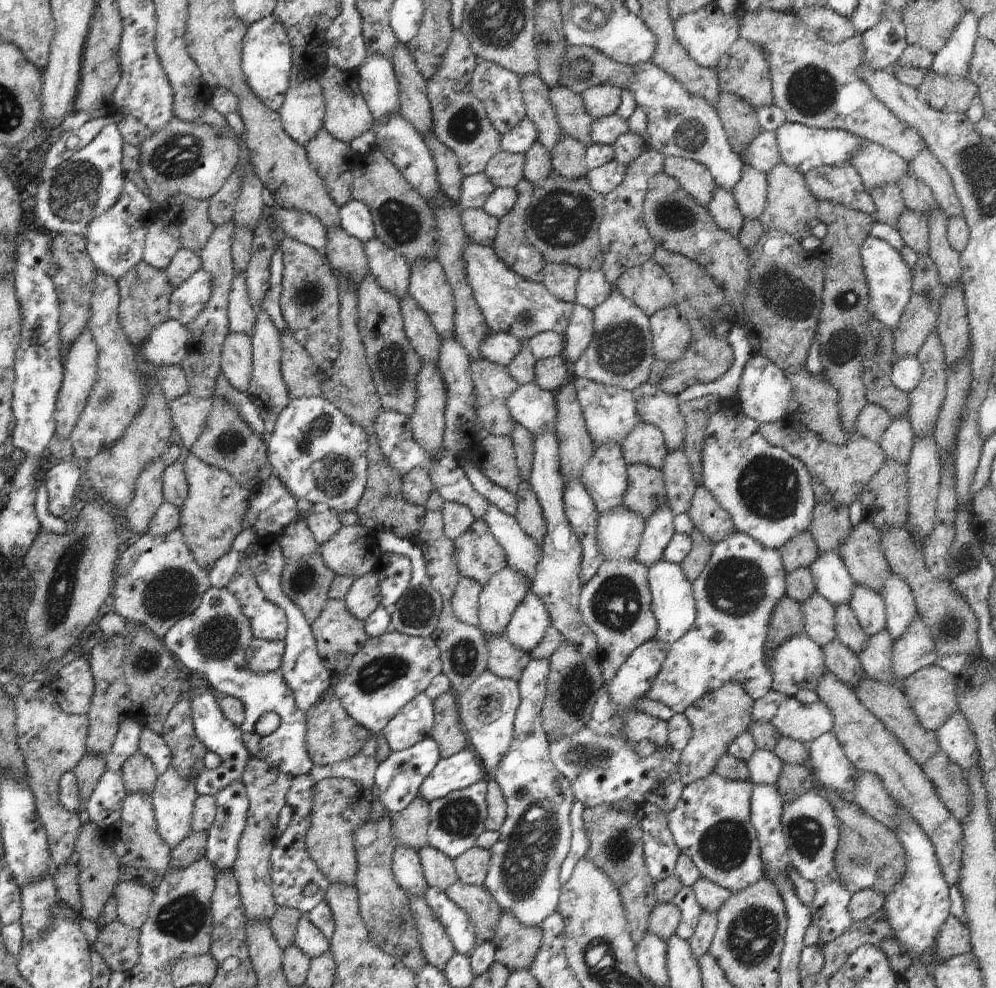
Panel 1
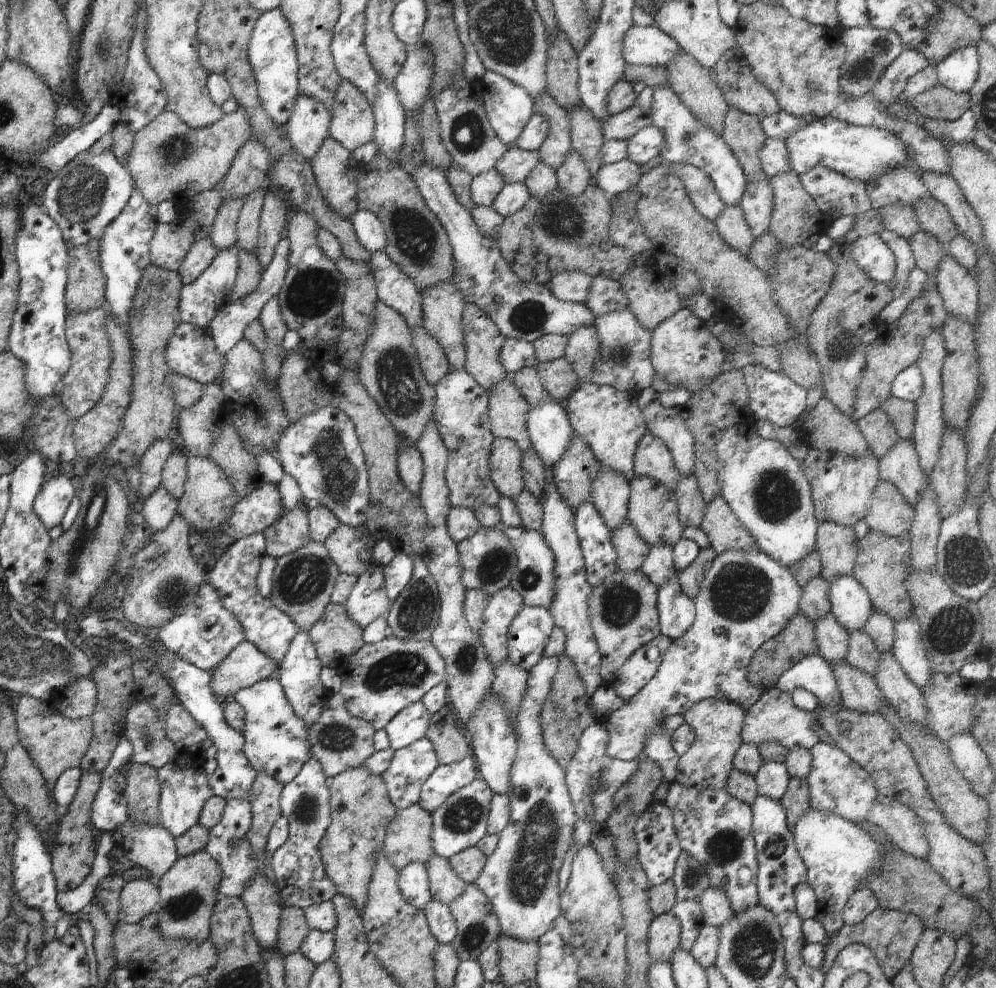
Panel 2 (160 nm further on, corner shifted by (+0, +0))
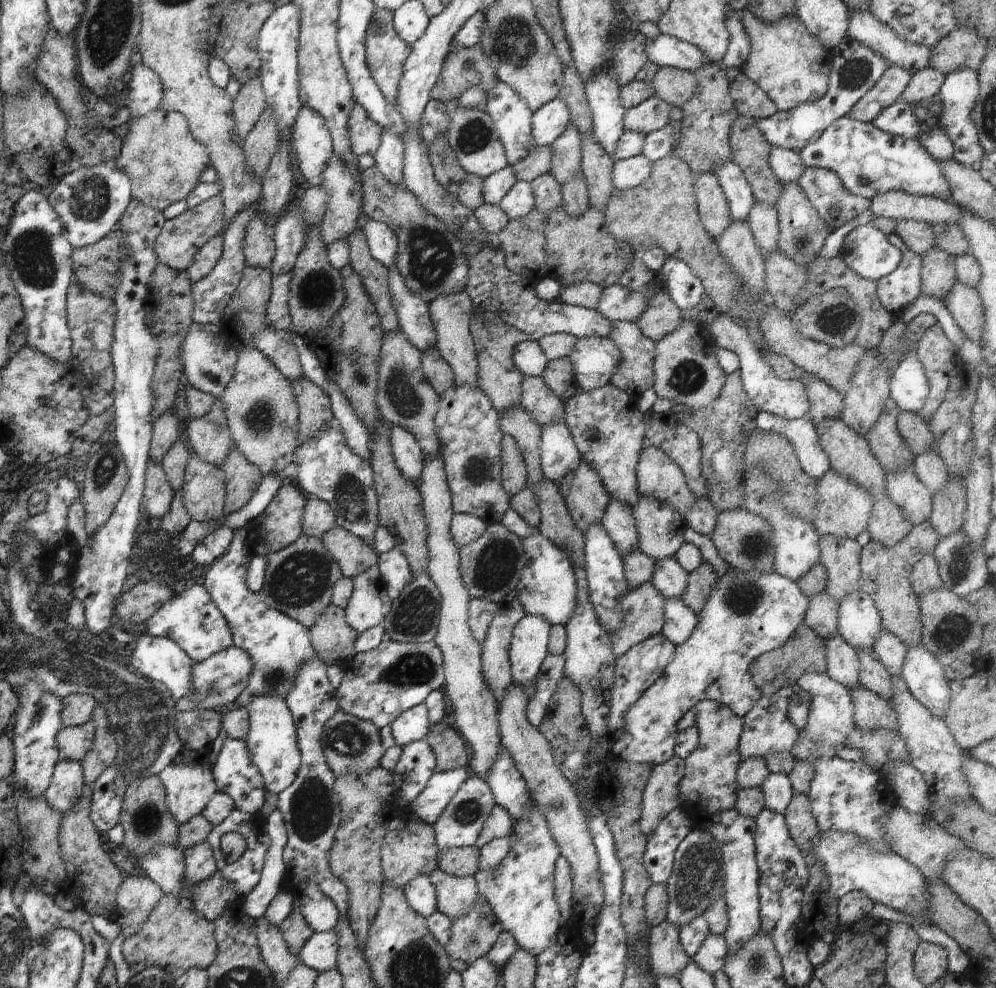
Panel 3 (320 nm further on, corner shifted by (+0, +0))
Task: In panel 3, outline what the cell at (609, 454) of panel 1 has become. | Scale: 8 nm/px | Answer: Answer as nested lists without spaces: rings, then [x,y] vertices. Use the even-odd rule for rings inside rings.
[[[610,497],[601,518],[601,525],[613,540],[621,556],[637,548],[638,533],[633,510],[630,505]]]

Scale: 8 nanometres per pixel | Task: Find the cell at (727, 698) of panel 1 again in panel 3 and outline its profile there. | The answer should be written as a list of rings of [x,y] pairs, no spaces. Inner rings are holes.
[[[704,699],[696,704],[696,728],[699,730],[698,748],[684,760],[685,771],[679,784],[680,796],[694,807],[707,805],[714,815],[724,810],[734,809],[737,792],[737,768],[742,761],[739,753],[739,738],[743,731],[743,717],[734,714],[731,708],[718,701]]]

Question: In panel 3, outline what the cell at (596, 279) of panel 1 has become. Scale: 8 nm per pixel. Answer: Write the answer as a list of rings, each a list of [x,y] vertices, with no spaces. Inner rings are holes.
[[[614,284],[603,289],[595,310],[611,322],[636,323],[648,305],[649,300],[643,293]]]

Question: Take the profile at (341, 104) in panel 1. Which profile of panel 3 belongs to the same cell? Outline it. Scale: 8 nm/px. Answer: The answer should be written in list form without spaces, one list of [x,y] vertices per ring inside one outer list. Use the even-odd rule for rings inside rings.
[[[354,103],[348,119],[349,141],[356,156],[376,154],[381,145],[383,128],[360,106]]]

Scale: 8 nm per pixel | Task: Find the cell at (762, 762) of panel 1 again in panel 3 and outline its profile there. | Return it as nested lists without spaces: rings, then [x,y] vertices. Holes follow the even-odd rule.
[[[770,773],[760,787],[763,790],[765,808],[784,815],[795,793],[789,775]]]

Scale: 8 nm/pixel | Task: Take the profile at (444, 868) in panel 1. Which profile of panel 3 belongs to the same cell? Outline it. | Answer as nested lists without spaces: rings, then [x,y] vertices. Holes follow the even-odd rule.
[[[437,868],[428,877],[437,894],[437,911],[450,920],[465,915],[480,896],[475,875],[457,877]]]

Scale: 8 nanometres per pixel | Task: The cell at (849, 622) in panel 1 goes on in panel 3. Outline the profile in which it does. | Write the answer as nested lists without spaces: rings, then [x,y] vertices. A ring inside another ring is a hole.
[[[873,648],[856,652],[859,662],[859,684],[890,702],[889,699],[893,697],[892,676],[881,663],[878,653]]]

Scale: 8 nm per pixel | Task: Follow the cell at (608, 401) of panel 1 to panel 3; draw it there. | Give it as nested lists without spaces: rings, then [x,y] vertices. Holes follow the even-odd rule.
[[[608,383],[603,387],[584,391],[564,402],[563,418],[571,432],[582,460],[598,473],[610,497],[630,505],[638,502],[636,465],[645,441],[646,425],[643,412],[625,390]]]

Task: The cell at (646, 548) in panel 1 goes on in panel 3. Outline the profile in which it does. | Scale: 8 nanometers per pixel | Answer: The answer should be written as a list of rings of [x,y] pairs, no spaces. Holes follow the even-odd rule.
[[[668,557],[655,563],[651,583],[666,599],[681,598],[688,586],[687,573],[674,557]]]

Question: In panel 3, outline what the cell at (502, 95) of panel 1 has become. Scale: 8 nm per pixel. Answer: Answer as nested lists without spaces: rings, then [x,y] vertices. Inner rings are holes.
[[[498,80],[493,92],[487,96],[485,112],[496,125],[511,167],[536,148],[533,141],[533,112],[510,86]]]

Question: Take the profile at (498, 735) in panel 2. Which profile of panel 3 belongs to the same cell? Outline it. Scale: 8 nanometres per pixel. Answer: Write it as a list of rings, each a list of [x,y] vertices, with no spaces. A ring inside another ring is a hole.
[[[503,748],[496,757],[486,782],[491,788],[496,805],[502,806],[513,818],[514,822],[526,819],[529,809],[529,790],[527,782],[522,778],[509,752]]]

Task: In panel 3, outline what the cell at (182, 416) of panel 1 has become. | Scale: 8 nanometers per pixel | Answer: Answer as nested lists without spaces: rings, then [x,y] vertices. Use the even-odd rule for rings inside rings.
[[[216,398],[205,417],[192,419],[188,427],[188,440],[197,457],[204,462],[220,467],[235,442],[229,431],[226,406]]]

